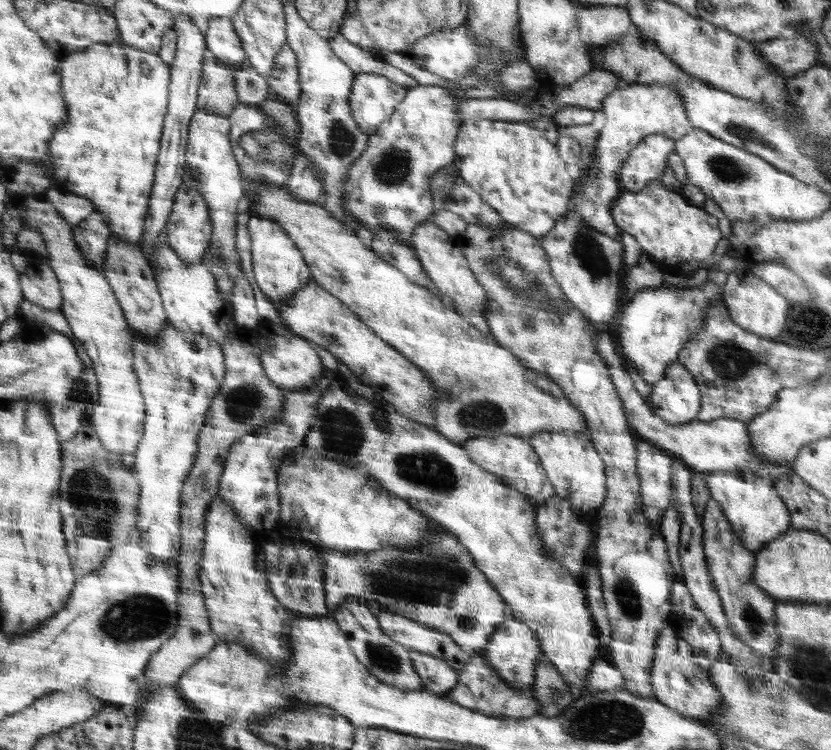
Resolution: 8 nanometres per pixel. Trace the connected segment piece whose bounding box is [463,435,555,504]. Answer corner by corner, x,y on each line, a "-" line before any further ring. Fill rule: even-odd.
512,435
482,436
468,440
463,446
484,470
495,474
500,482
526,494
534,504
545,503
555,496
554,487
547,477
542,460
535,453
531,443
525,442
522,437

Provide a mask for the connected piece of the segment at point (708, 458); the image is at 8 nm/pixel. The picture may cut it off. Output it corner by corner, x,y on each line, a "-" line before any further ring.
607,331
597,334
596,349
606,362
607,369
611,373
611,381
615,383
619,397
623,401
623,409
627,417
630,430
634,433
637,441
644,441
659,446
672,458
680,460
695,473
730,472
734,473
739,469
750,469
760,478
770,480
781,479
793,472
794,466
791,462
786,464
773,464
765,462
755,456
751,448
751,437
748,434
746,422
740,422
735,418
724,417
712,422
702,422
698,419
691,420
686,424
671,425
664,422
654,411
652,411
647,398
640,396
633,387
633,380
628,376
622,358
617,347
612,343
612,338

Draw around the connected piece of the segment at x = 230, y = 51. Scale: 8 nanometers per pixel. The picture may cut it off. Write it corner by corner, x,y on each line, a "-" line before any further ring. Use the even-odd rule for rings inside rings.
212,17
206,30
206,46
215,55
217,61
226,66
242,64
244,60
243,42
238,32
234,32
234,23
228,17

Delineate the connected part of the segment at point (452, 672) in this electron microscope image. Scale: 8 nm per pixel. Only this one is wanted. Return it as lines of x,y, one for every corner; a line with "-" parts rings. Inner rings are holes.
411,649
410,657
426,690
432,690
432,692
444,696
448,690
454,689
459,684
458,671
449,663
444,662
444,659
414,649

